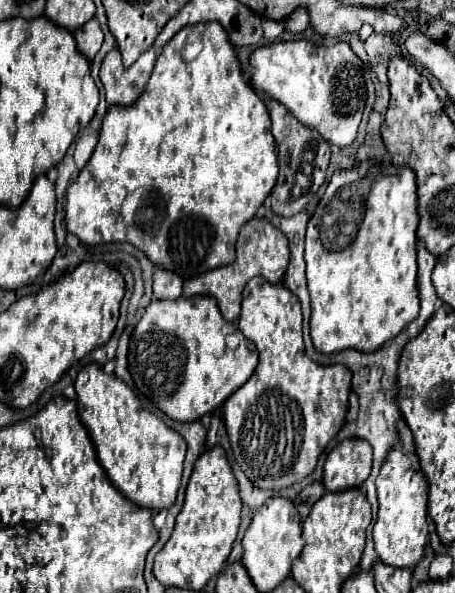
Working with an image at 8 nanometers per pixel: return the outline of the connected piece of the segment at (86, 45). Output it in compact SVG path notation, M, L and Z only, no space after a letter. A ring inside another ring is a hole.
M93 17L91 21L87 21L81 29L77 29L73 33L75 41L77 41L77 49L91 61L97 51L101 49L101 43L103 43L103 31L99 27L99 21Z

